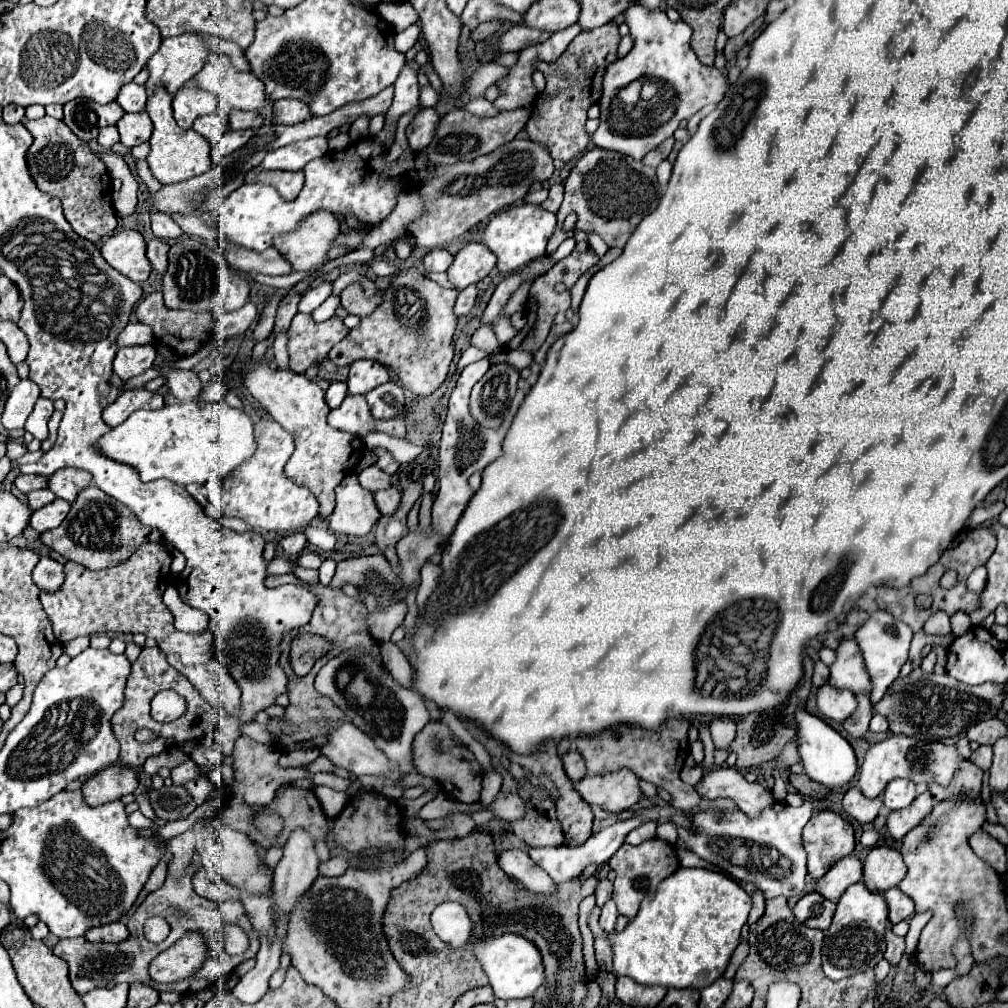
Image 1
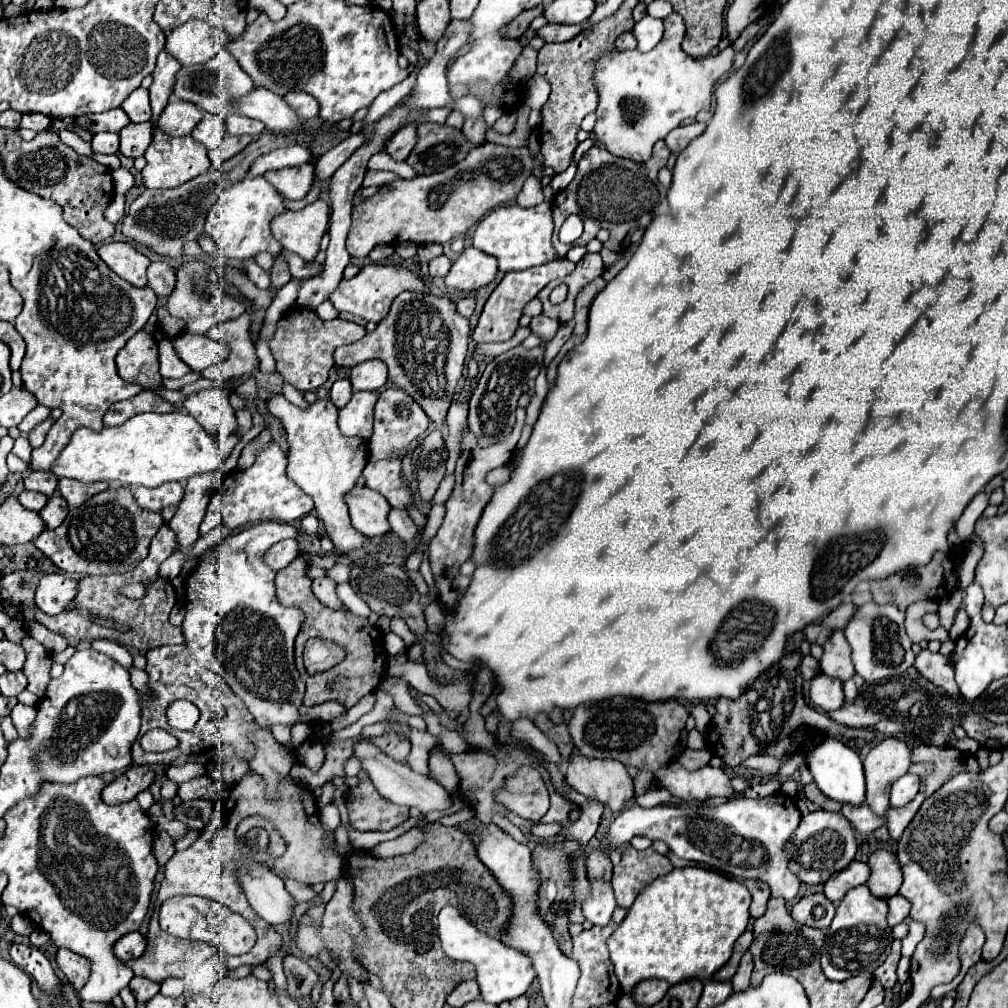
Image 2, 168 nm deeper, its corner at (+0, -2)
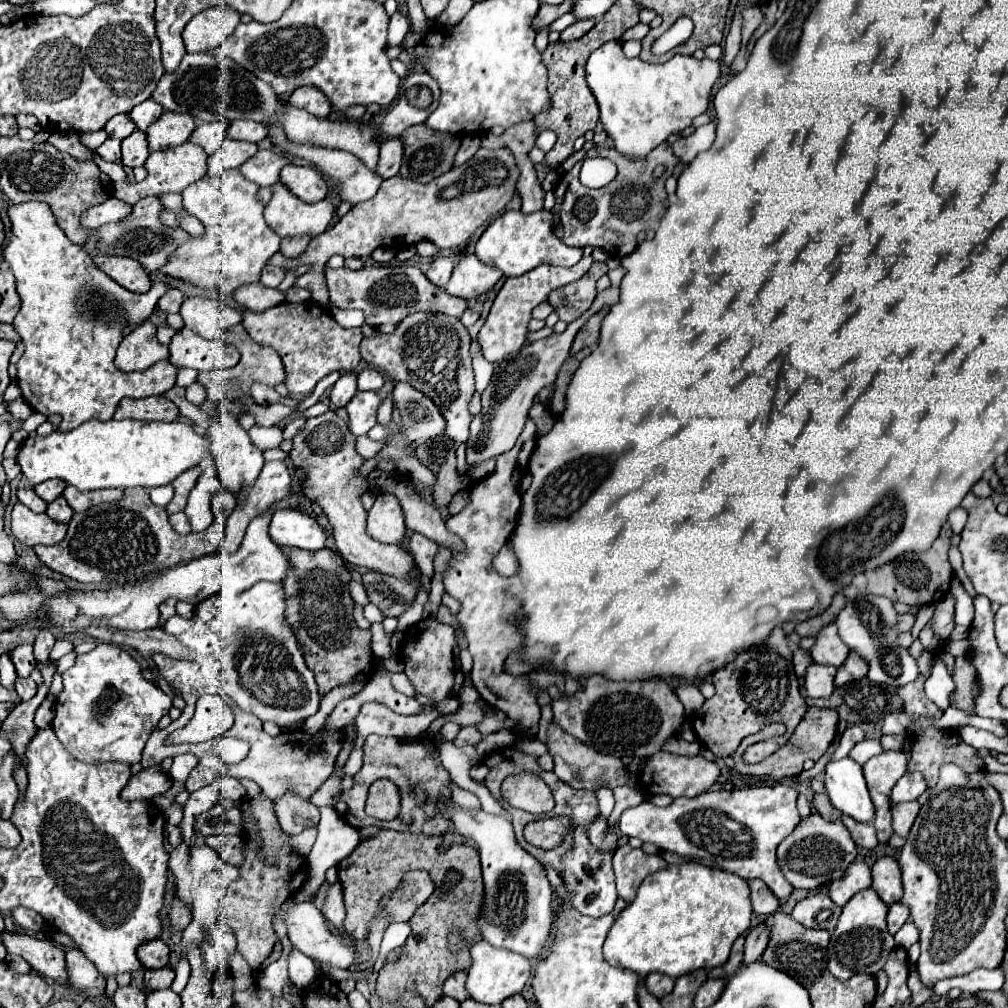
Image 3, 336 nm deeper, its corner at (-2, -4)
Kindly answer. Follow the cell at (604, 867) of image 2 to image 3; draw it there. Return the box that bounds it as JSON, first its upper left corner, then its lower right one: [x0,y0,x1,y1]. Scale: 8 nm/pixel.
[588,817,616,853]

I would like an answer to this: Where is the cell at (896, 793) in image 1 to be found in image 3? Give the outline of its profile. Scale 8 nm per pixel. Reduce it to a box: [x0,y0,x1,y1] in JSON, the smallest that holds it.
[892,773,926,803]

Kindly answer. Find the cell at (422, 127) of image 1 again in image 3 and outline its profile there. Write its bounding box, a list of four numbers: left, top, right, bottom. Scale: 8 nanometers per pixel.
[376,139,404,179]

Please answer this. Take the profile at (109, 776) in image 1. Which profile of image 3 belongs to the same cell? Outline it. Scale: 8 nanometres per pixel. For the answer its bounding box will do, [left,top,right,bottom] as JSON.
[120,767,172,801]

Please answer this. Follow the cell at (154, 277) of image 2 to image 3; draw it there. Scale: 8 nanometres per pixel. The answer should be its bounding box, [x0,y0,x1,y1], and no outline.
[158,289,184,313]

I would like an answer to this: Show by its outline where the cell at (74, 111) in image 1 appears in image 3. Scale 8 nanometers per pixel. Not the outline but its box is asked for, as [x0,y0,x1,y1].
[104,115,136,139]

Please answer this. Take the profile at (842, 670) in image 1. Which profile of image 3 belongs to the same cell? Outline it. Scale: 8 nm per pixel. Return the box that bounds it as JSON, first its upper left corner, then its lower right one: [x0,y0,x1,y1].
[812,625,848,667]

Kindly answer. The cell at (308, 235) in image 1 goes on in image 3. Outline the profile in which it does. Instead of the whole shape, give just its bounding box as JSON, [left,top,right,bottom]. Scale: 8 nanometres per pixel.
[264,183,334,237]

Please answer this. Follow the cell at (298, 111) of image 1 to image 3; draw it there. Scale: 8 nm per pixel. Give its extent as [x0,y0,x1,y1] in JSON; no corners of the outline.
[288,87,330,117]

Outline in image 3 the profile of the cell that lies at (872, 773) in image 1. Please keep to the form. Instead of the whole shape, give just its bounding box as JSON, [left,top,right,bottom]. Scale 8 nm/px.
[862,751,906,843]

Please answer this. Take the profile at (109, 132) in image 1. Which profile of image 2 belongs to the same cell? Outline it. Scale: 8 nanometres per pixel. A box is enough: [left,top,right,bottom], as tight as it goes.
[92,133,120,153]

